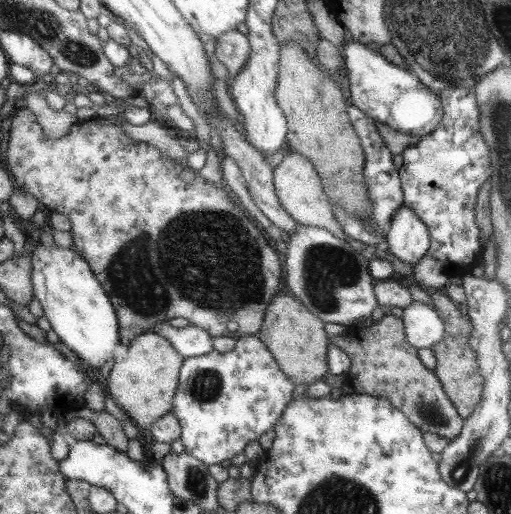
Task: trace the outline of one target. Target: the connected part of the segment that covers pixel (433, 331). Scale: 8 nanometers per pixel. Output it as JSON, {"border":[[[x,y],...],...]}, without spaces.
{"border":[[[413,302],[407,309],[403,309],[403,313],[408,344],[414,348],[435,349],[445,338],[443,320],[427,302]]]}

